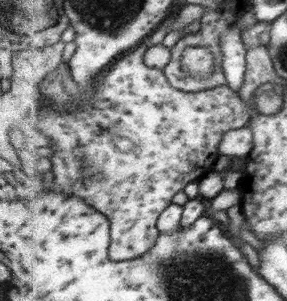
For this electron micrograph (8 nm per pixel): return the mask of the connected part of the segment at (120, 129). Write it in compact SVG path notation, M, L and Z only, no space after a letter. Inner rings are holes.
M145 43L140 49L120 57L103 73L103 80L99 81L95 92L85 95L86 103L75 101L75 105L78 105L73 110L56 109L56 105L43 98L39 113L32 111L27 116L26 126L17 134L17 139L23 142L42 140L50 145L53 153L41 165L54 188L66 194L80 195L84 201L88 201L88 205L108 215L111 221L112 261L136 259L151 251L161 234L158 226L160 214L173 203L175 195L182 192L188 183L197 182L214 170L214 165L221 156L222 137L229 129L232 131L247 127L255 114L255 109L241 100L240 92L228 85L204 92L176 89L163 69L154 69L145 64L144 54L148 48L149 45Z

